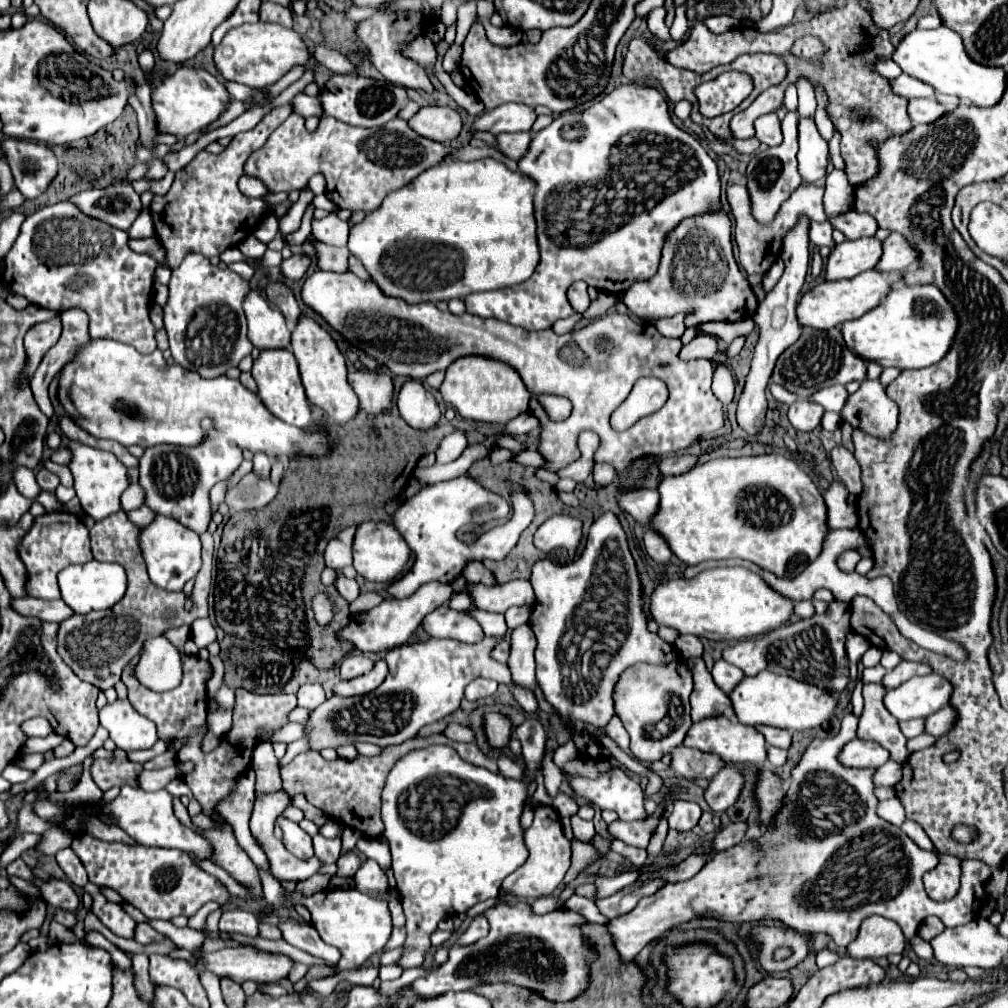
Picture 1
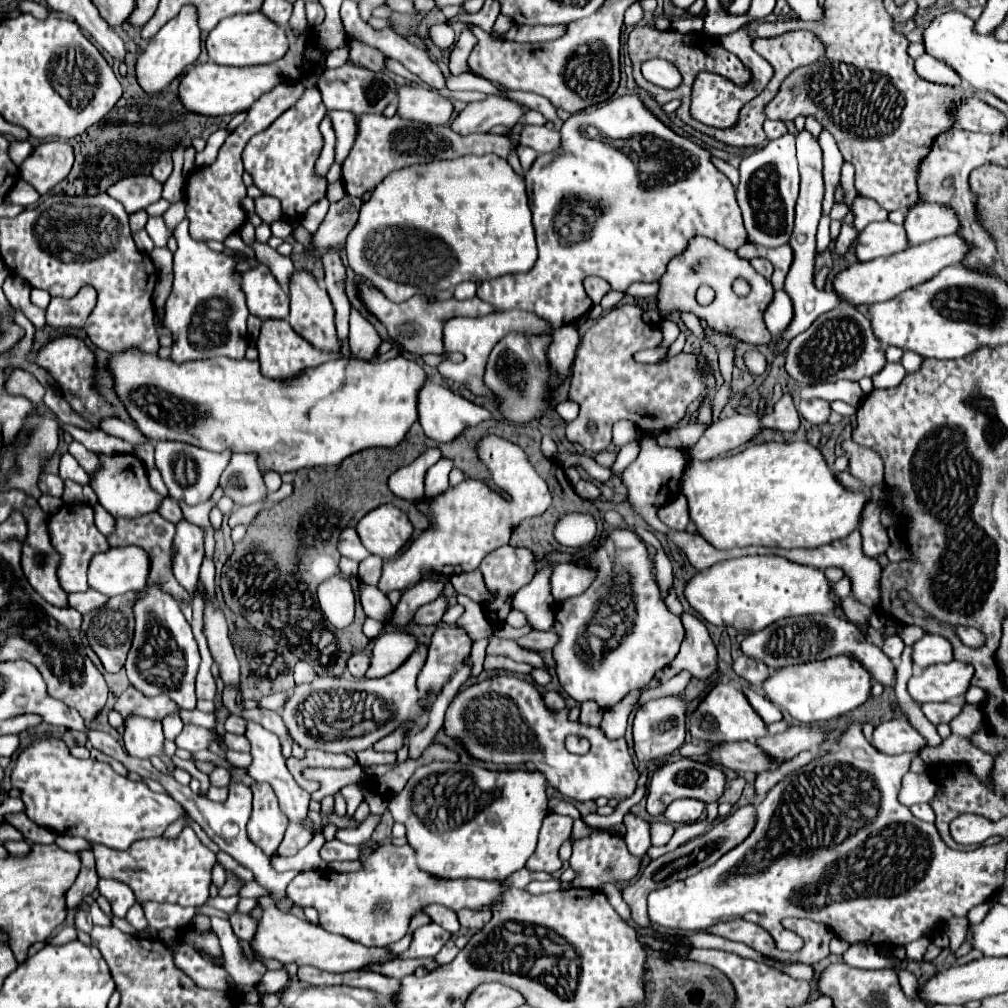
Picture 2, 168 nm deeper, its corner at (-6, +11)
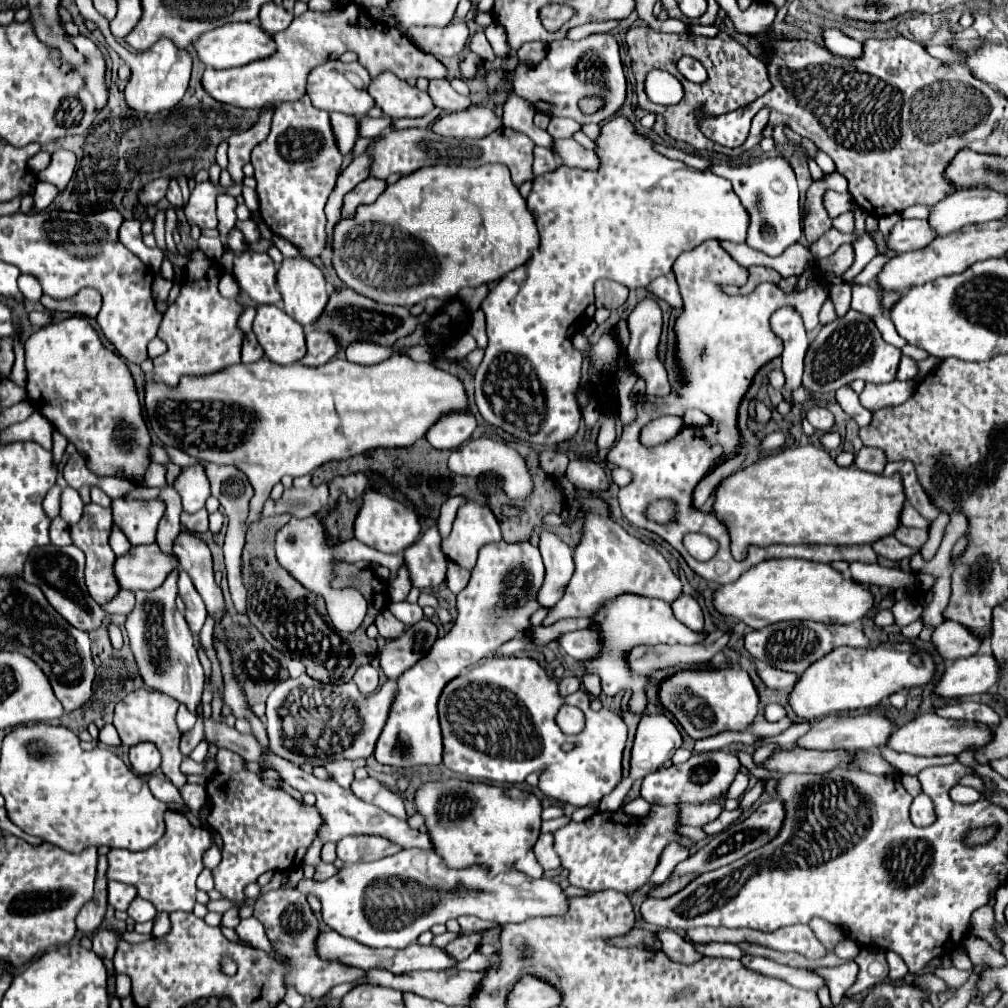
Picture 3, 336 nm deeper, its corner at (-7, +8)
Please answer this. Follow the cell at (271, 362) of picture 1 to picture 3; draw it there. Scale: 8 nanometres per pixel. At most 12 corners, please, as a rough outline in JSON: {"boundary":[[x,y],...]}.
{"boundary":[[257,306],[253,332],[271,362],[305,356],[305,330],[279,306]]}

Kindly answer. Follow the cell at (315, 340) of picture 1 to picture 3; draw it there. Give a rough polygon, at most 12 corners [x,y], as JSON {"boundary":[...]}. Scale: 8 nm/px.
{"boundary":[[301,256],[283,260],[283,310],[305,328],[329,300],[325,274]]}

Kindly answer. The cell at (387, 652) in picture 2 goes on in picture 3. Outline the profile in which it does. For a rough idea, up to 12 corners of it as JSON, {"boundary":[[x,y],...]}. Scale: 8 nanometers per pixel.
{"boundary":[[423,618],[379,652],[381,668],[395,680],[425,656],[439,636]]}

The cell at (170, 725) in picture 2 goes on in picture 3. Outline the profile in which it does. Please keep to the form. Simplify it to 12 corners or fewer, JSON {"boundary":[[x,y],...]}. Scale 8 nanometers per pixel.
{"boundary":[[185,704],[177,712],[181,732],[195,726],[197,716]]}

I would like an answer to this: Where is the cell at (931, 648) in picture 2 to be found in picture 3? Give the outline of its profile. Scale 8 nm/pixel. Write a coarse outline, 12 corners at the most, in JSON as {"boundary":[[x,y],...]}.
{"boundary":[[945,620],[931,642],[949,662],[973,656],[985,644],[967,626]]}

